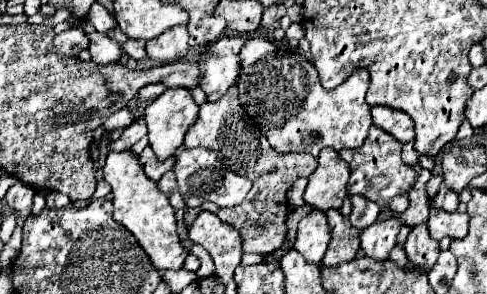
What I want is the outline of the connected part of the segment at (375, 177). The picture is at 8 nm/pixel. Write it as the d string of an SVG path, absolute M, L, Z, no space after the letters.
M375 125L369 129L369 137L365 139L365 143L361 147L341 149L339 155L343 161L349 163L349 169L351 169L347 193L367 197L369 201L377 203L381 209L387 207L389 199L393 199L397 195L407 195L417 179L417 171L401 161L401 143L397 139L393 139L393 135L381 131Z

